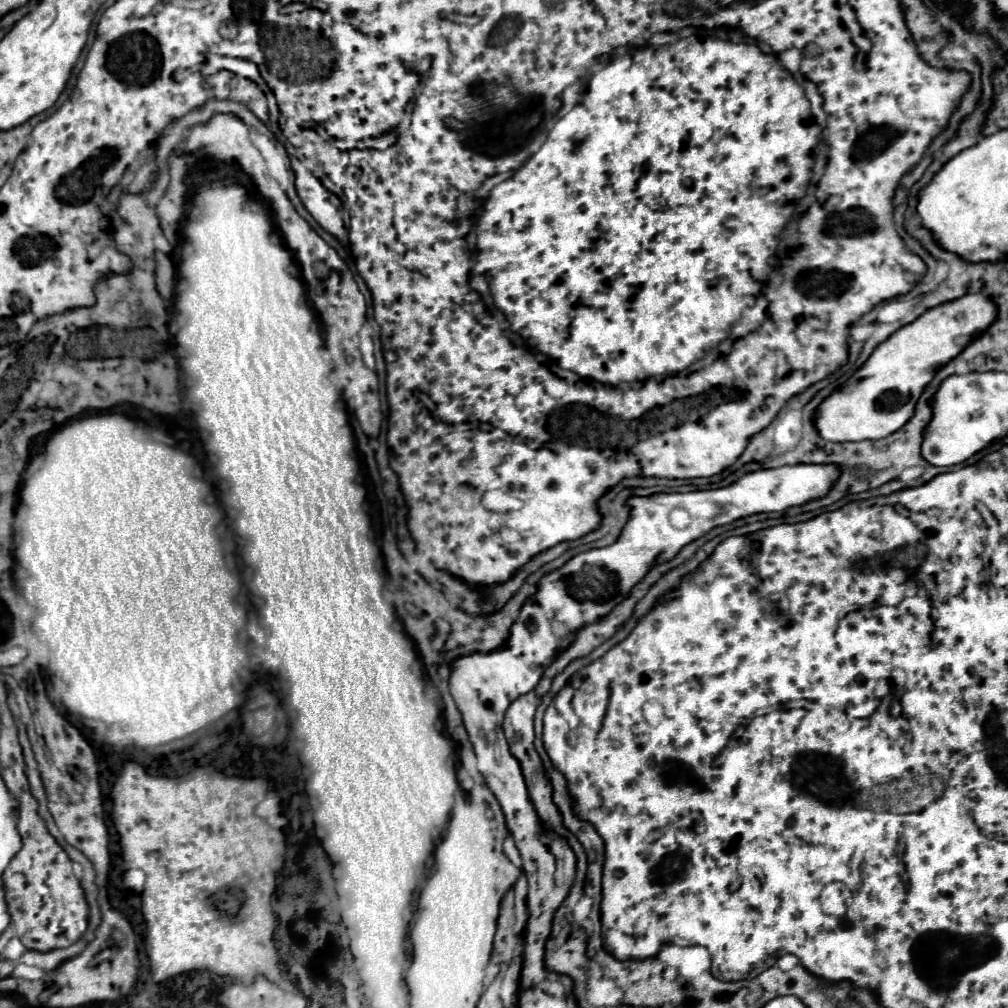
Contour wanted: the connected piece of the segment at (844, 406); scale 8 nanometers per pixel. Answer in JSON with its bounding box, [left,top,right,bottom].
[814,293,996,441]

